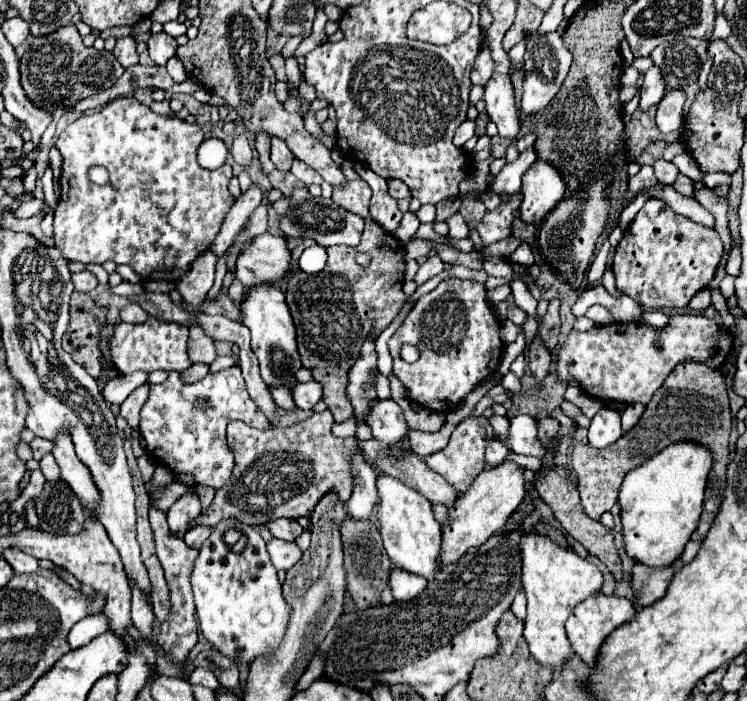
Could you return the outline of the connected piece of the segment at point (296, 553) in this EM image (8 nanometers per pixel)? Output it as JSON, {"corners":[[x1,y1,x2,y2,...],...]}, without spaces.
{"corners":[[273,538,271,542,267,542,267,550,277,570,289,570,301,558,301,550,297,548,295,542,283,542,279,538]]}

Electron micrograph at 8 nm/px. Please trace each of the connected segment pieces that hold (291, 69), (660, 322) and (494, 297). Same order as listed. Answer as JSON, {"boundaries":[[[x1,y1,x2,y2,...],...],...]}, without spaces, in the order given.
{"boundaries":[[[287,58,285,64,287,64,287,84,291,86,291,90,299,90,301,80,303,80,303,74,299,70,299,64,296,58]],[[645,312,641,316,641,322,647,322,647,326,653,330,659,330,659,328,663,330,665,326,669,326,669,320,671,320,671,316,665,312]],[[505,284,505,286,499,286,499,288,493,288,487,292,487,298,491,302,501,302,501,300,507,300,511,296,511,288]]]}

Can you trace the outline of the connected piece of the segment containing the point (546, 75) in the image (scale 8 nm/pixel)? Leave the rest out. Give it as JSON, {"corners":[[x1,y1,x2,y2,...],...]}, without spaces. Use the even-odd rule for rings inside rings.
{"corners":[[553,32,553,34,545,34,539,38,531,38,527,42,527,52,525,52,525,80,523,80,523,102,521,102,521,112,525,116,533,116,543,112,549,102,553,100,553,96,559,92,563,80,567,78,569,72,569,62,571,62,571,52,565,48,561,34]]}

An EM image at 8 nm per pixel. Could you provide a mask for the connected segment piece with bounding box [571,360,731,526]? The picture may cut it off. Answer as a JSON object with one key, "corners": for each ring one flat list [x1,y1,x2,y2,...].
{"corners":[[681,362,673,368,667,376,663,386,653,394,651,402,647,404,641,420,633,430,623,434,615,444,607,448,591,448,591,446,575,446,571,464,579,478,579,494,583,510,599,520,603,512,611,510,617,502,617,494,623,482,623,476,631,470,647,462,653,454,663,450,671,440,691,440,707,446,713,452,715,466,709,474,709,484,705,490,705,504,699,526,711,526,715,514,721,508,723,490,727,484,727,464,729,464,729,432,731,432,731,410,729,398,725,390,725,382,719,370,709,368,703,362]]}

